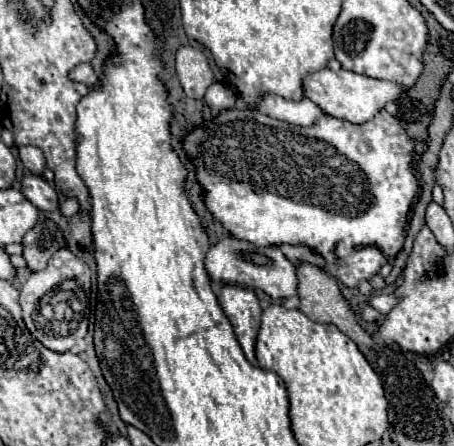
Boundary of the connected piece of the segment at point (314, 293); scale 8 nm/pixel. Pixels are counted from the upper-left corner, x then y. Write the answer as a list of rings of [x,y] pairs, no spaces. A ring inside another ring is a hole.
[[[299,262],[297,264],[297,296],[301,300],[299,310],[313,318],[315,322],[323,324],[335,324],[343,334],[349,334],[353,330],[355,314],[341,296],[341,290],[323,268],[309,264],[309,262]]]

